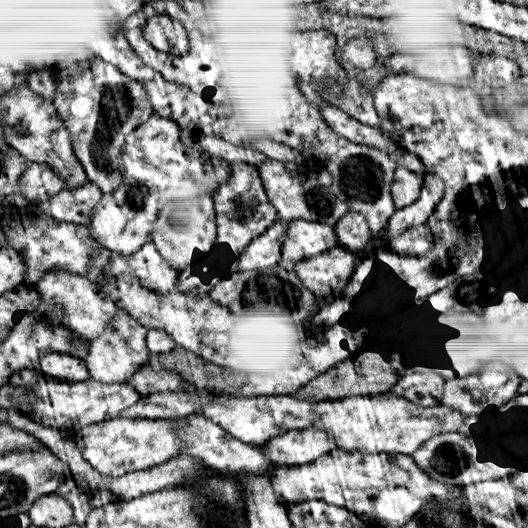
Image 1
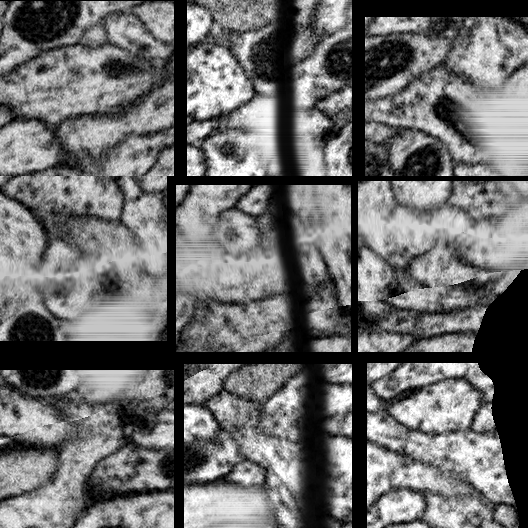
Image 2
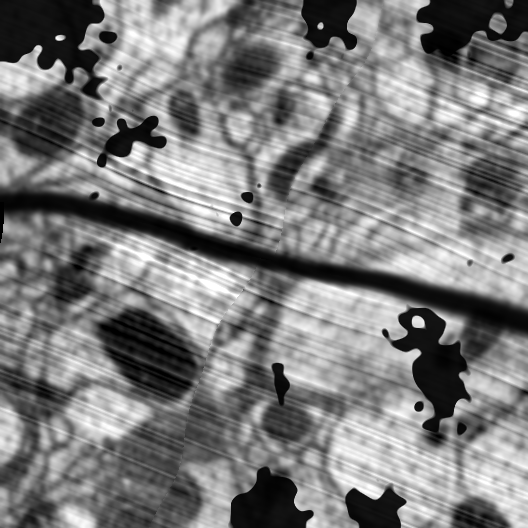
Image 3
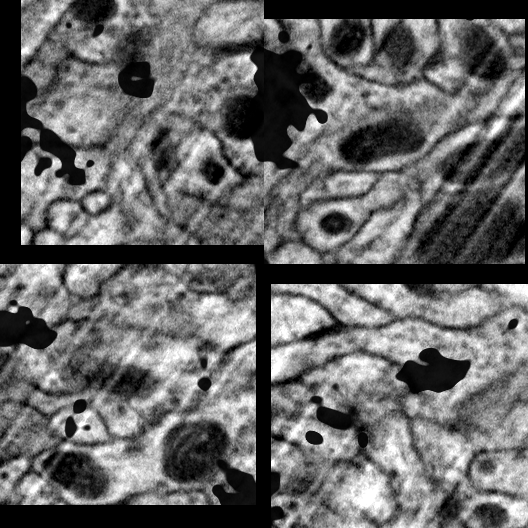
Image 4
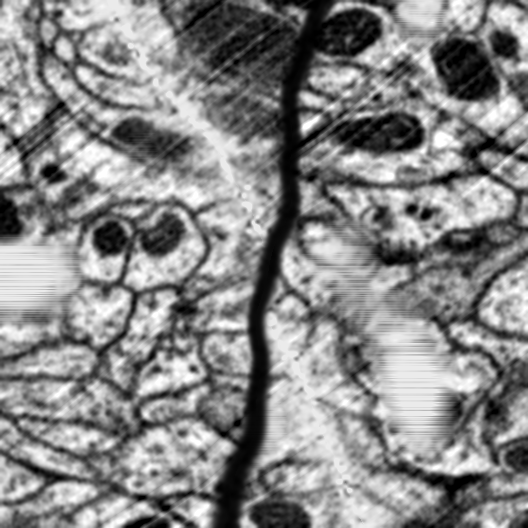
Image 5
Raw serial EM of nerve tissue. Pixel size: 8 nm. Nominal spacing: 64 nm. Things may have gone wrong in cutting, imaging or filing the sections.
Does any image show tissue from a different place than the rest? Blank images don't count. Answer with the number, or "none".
3

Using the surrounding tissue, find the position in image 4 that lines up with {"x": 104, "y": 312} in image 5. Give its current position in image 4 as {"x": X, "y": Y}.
{"x": 372, "y": 496}

